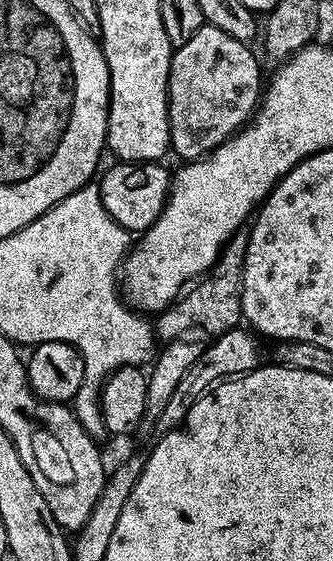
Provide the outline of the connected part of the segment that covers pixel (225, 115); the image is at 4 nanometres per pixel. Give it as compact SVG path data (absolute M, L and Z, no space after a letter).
M208 24L201 26L187 44L174 49L169 69L169 144L181 160L205 157L252 119L263 94L263 78L261 82L261 66L249 49L235 36Z

